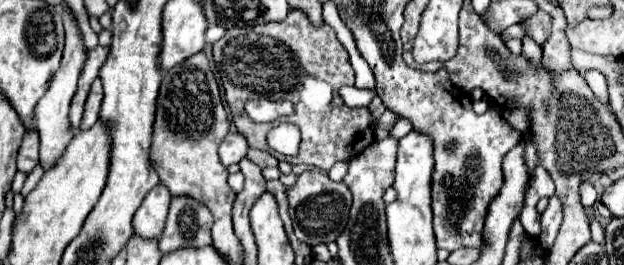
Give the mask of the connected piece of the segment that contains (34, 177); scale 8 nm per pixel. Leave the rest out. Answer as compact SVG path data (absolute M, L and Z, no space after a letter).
M36 164L36 168L28 174L28 178L26 178L26 182L24 182L24 188L22 188L22 196L28 196L30 194L30 190L38 184L38 180L42 178L42 174L44 174L44 168L40 166L40 164Z

